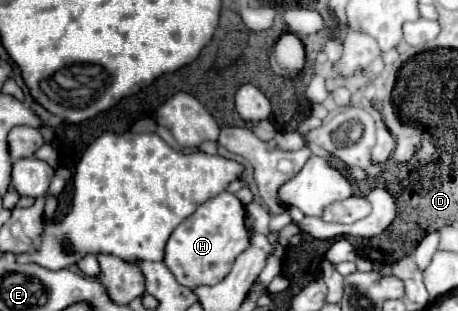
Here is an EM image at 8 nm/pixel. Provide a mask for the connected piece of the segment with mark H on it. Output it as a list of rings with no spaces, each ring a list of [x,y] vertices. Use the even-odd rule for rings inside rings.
[[[222,191],[202,203],[192,217],[180,223],[170,235],[164,251],[164,265],[180,281],[196,289],[200,285],[216,285],[232,269],[234,259],[250,247],[250,231],[246,227],[246,207],[228,191]]]

